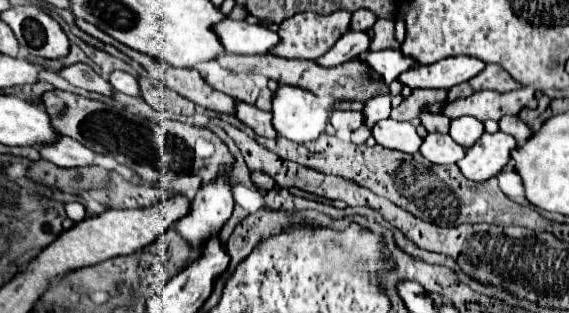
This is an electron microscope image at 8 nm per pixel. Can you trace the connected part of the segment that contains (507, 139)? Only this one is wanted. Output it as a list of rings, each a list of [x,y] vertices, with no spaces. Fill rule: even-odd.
[[[503,131],[485,133],[475,145],[471,145],[471,149],[465,151],[465,157],[457,165],[467,179],[485,181],[505,167],[515,143],[517,141]]]

